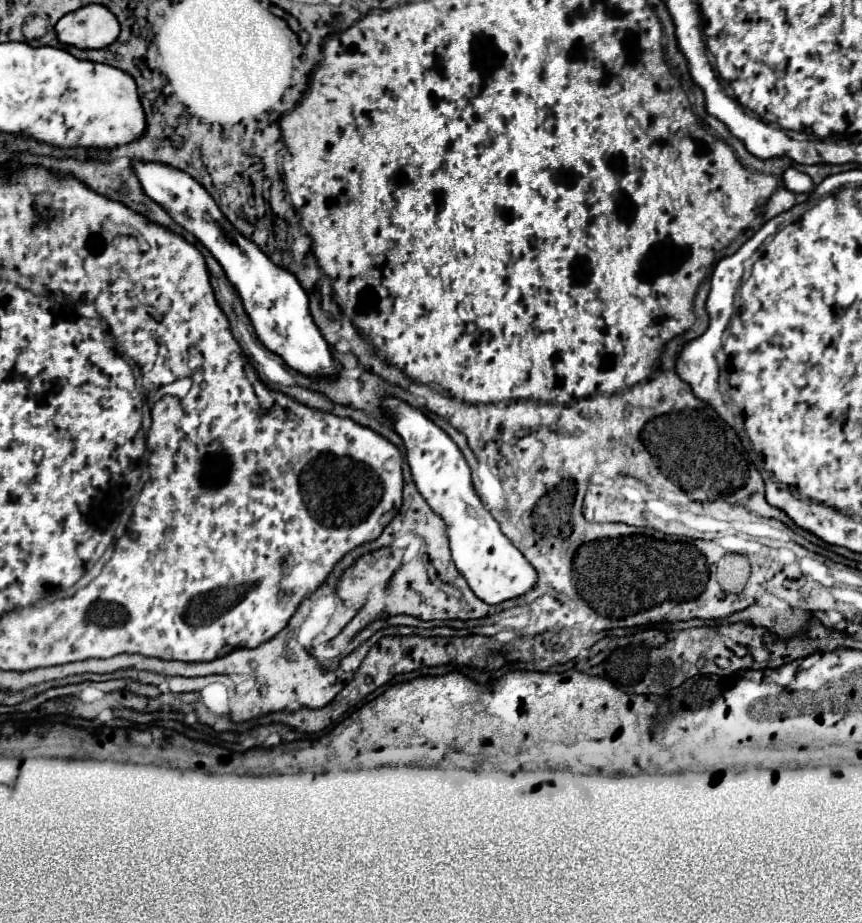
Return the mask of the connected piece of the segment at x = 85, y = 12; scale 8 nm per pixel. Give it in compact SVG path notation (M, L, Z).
M87 4L65 14L55 30L63 44L77 48L107 48L119 36L119 22L105 6Z

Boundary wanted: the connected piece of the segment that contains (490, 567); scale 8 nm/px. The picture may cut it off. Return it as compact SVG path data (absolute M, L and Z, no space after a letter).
M385 398L381 406L385 414L395 420L393 430L403 438L413 482L417 484L417 490L423 494L431 510L445 522L453 562L475 596L487 604L499 604L503 600L529 592L537 582L537 572L513 546L513 542L501 532L499 522L479 500L471 482L469 464L465 462L457 444L421 410L411 408L407 402Z

